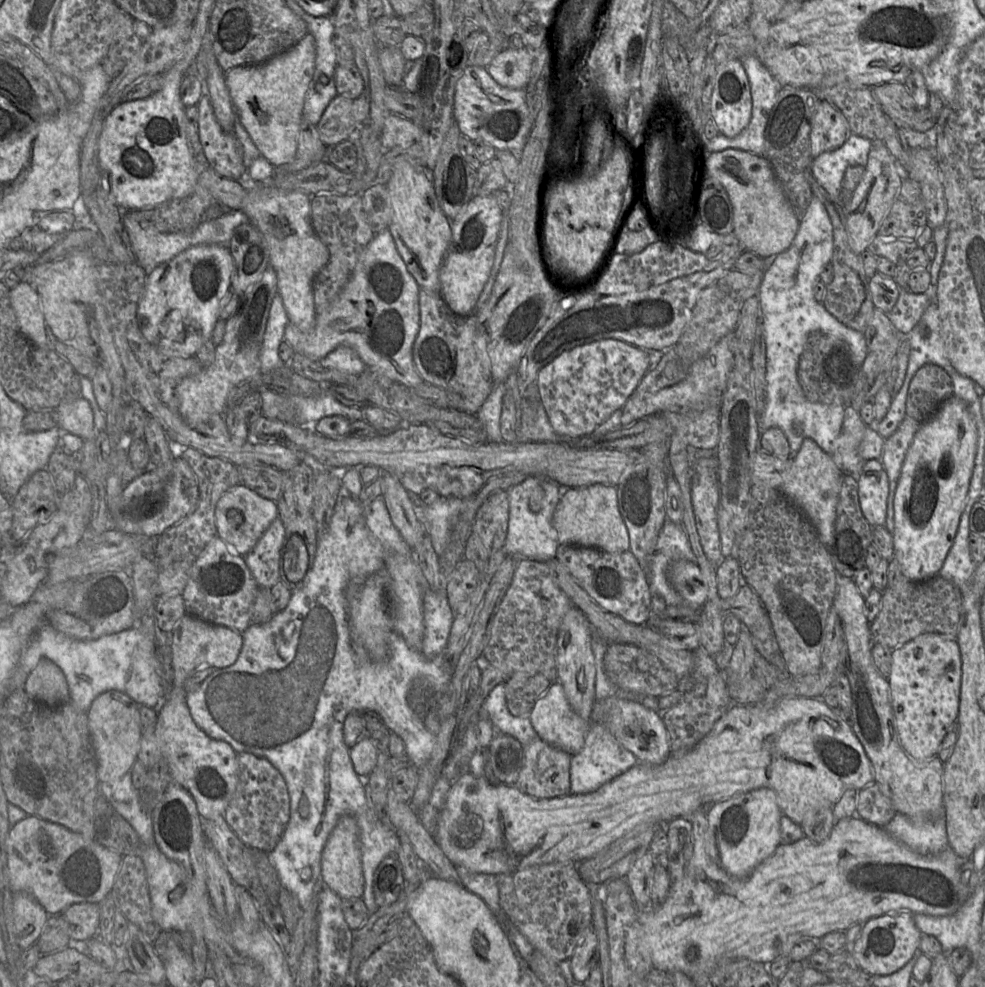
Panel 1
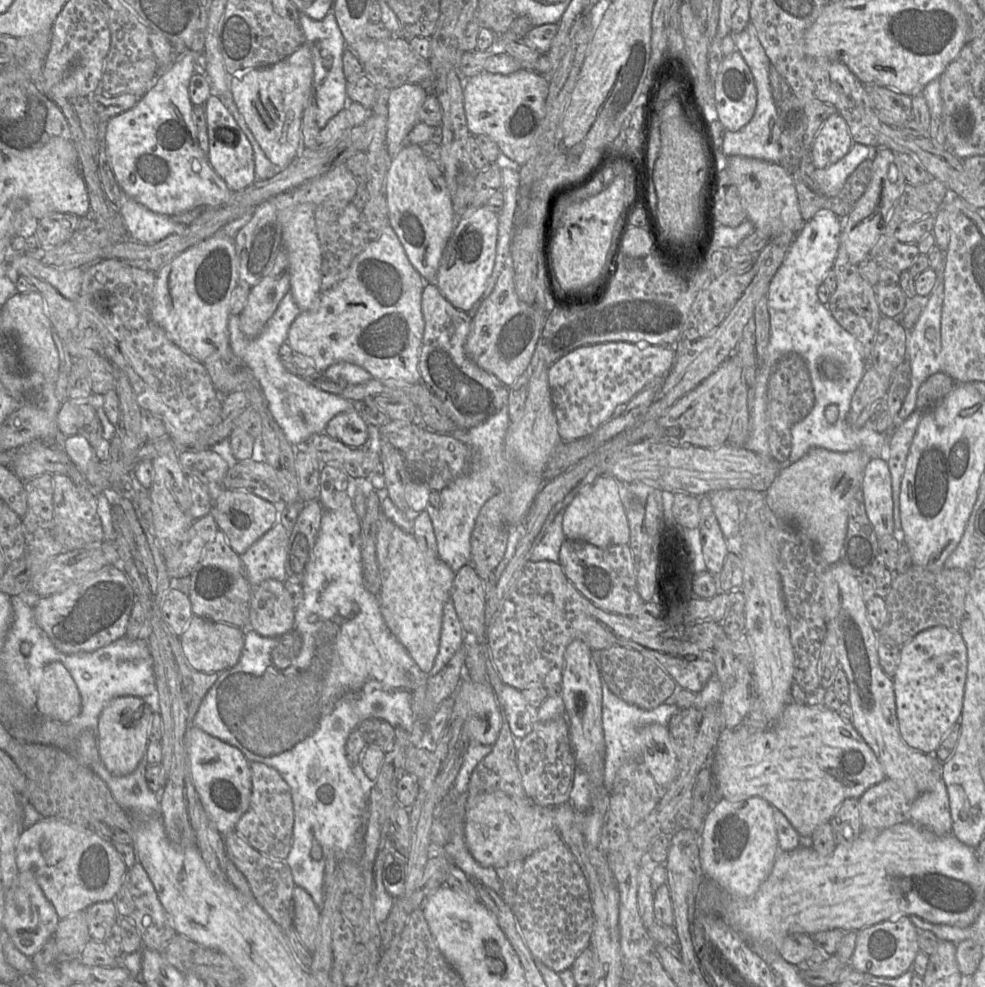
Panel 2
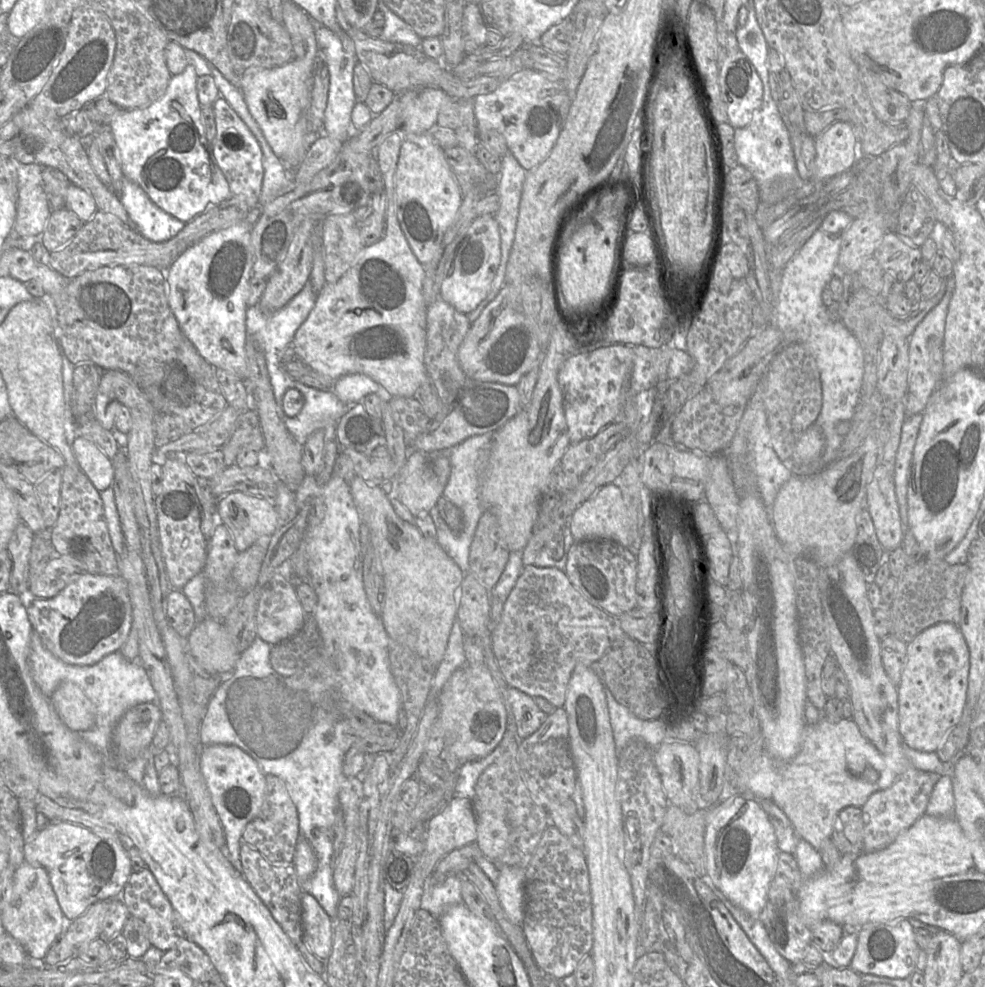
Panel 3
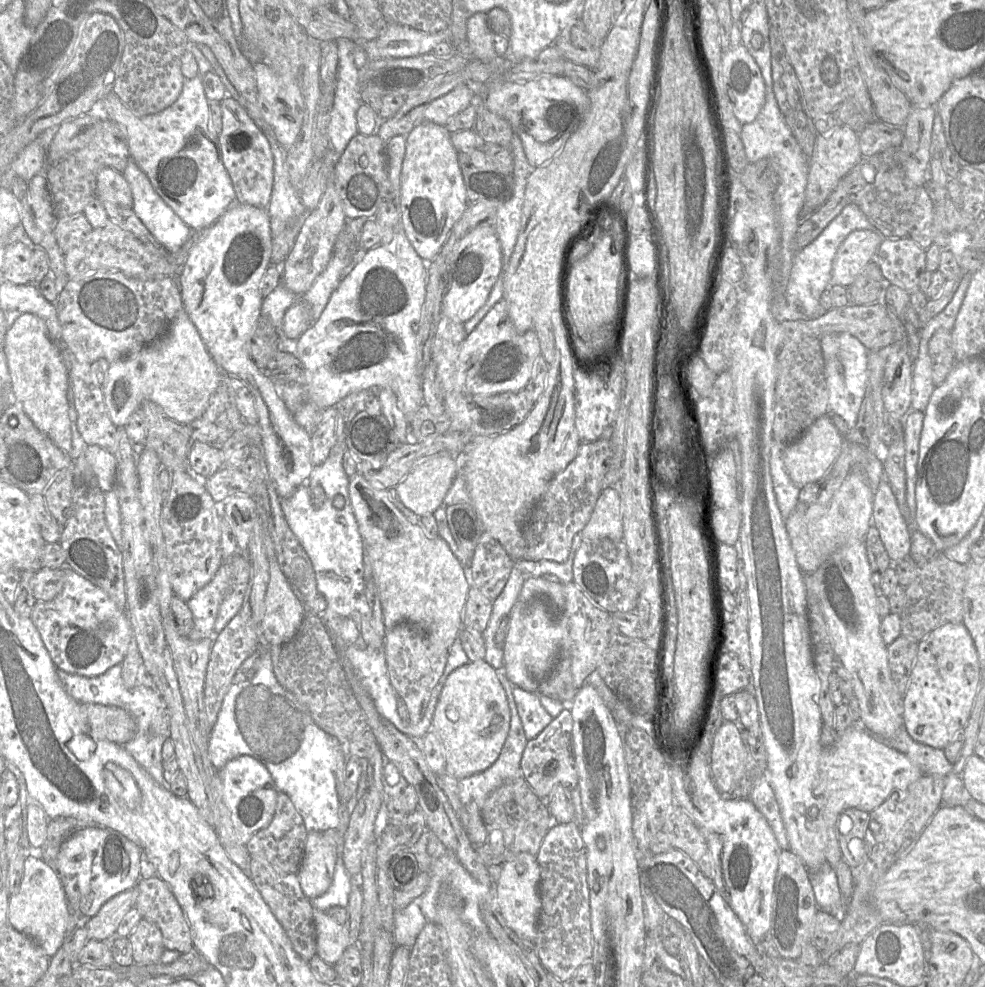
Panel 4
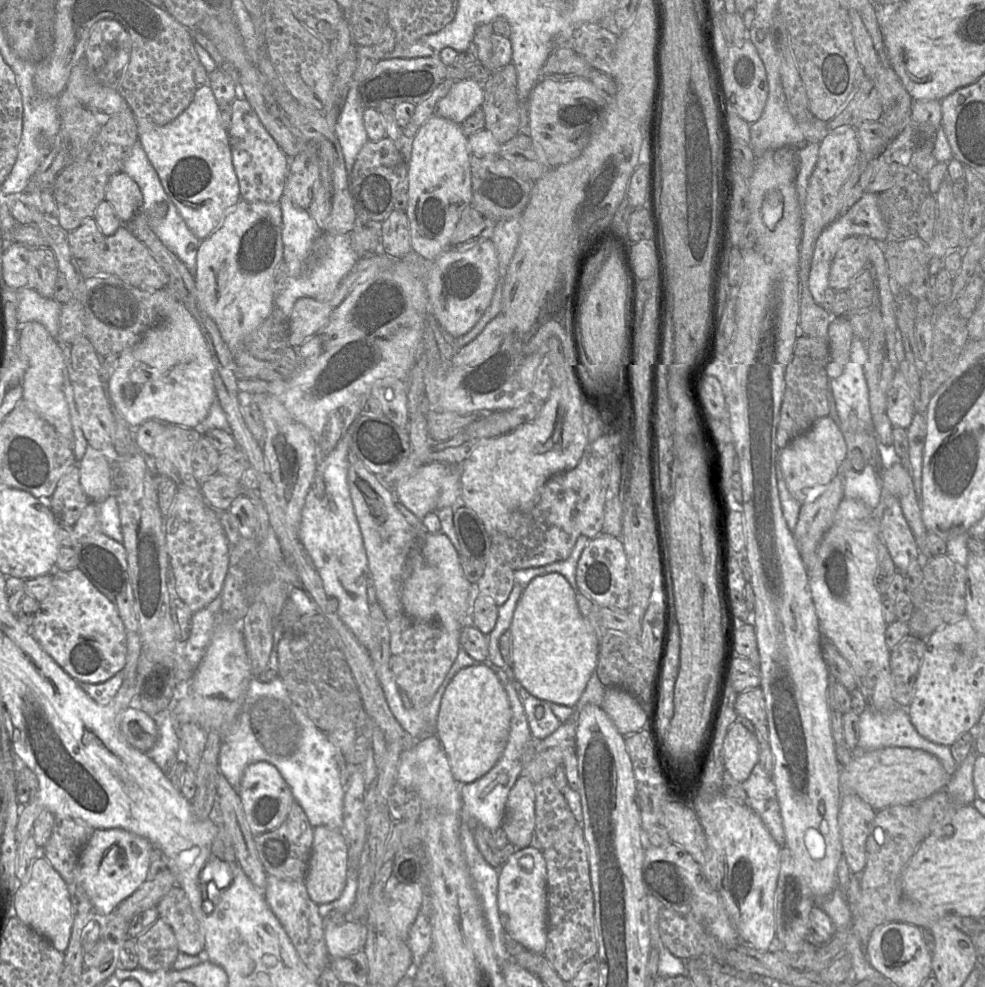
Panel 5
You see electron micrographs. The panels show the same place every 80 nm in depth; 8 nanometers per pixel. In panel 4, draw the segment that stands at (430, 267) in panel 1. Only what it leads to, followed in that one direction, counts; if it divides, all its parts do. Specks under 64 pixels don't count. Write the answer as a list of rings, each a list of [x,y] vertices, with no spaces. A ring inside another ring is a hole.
[[[423,121],[405,136],[405,140],[406,150],[401,171],[401,223],[409,243],[425,264],[439,252],[468,207],[468,198],[458,161],[459,151],[453,146],[451,133],[445,126]]]

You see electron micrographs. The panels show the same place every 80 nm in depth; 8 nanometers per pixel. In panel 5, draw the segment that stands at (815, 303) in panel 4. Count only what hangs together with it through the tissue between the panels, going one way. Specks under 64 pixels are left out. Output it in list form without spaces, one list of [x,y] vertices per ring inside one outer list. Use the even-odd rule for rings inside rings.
[[[865,193],[851,208],[841,214],[835,221],[826,226],[814,244],[811,267],[808,279],[808,288],[817,304],[824,301],[829,287],[829,271],[832,260],[841,243],[850,236],[867,236],[877,242],[884,242],[887,238],[887,229],[878,209],[876,193]]]

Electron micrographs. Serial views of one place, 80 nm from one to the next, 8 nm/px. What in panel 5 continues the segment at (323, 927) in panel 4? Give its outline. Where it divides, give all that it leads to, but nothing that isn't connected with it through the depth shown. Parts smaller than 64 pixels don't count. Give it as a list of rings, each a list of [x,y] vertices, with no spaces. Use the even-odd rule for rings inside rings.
[[[346,921],[342,925],[324,928],[325,942],[330,959],[342,958],[364,951],[367,939],[366,923]]]

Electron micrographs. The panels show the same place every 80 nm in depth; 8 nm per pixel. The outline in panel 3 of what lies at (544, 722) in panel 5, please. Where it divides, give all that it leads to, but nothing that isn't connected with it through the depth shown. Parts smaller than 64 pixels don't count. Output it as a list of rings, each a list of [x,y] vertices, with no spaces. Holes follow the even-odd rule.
[[[508,689],[509,701],[517,725],[517,733],[521,741],[533,735],[547,719],[536,704],[534,697],[516,689]]]

